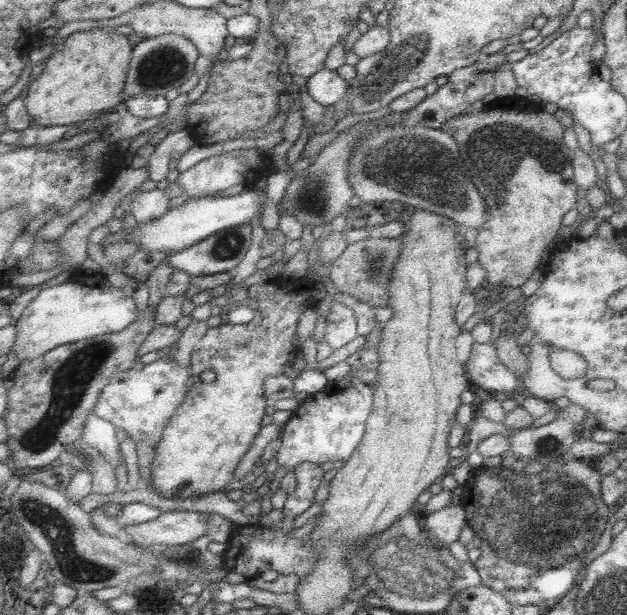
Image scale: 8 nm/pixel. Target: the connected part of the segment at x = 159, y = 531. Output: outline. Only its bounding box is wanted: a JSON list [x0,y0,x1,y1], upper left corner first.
[124,511,208,547]

